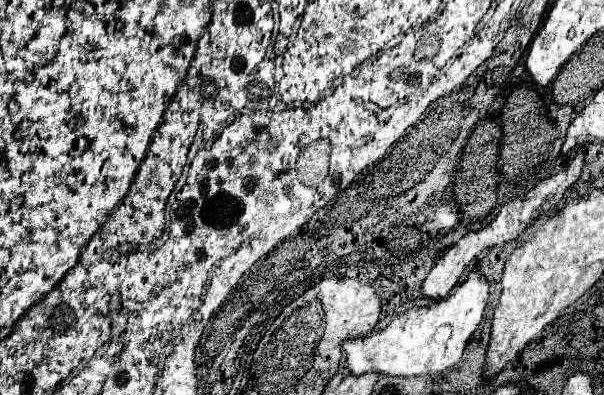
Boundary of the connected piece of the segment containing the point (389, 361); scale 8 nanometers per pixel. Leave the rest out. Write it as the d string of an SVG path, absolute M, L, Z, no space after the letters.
M472 270L448 298L398 314L392 324L376 334L344 342L342 348L346 354L346 368L356 376L372 370L390 376L426 376L452 368L460 362L470 336L476 332L482 320L488 304L488 292L490 284L484 274Z

